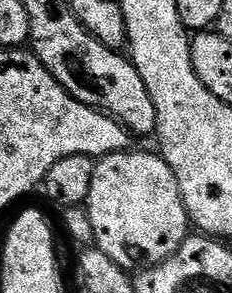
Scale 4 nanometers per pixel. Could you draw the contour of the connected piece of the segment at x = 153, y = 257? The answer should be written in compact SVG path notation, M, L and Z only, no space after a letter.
M135 150L114 151L96 162L85 204L89 221L93 221L94 246L128 273L165 262L189 234L187 210L173 169L162 155Z

